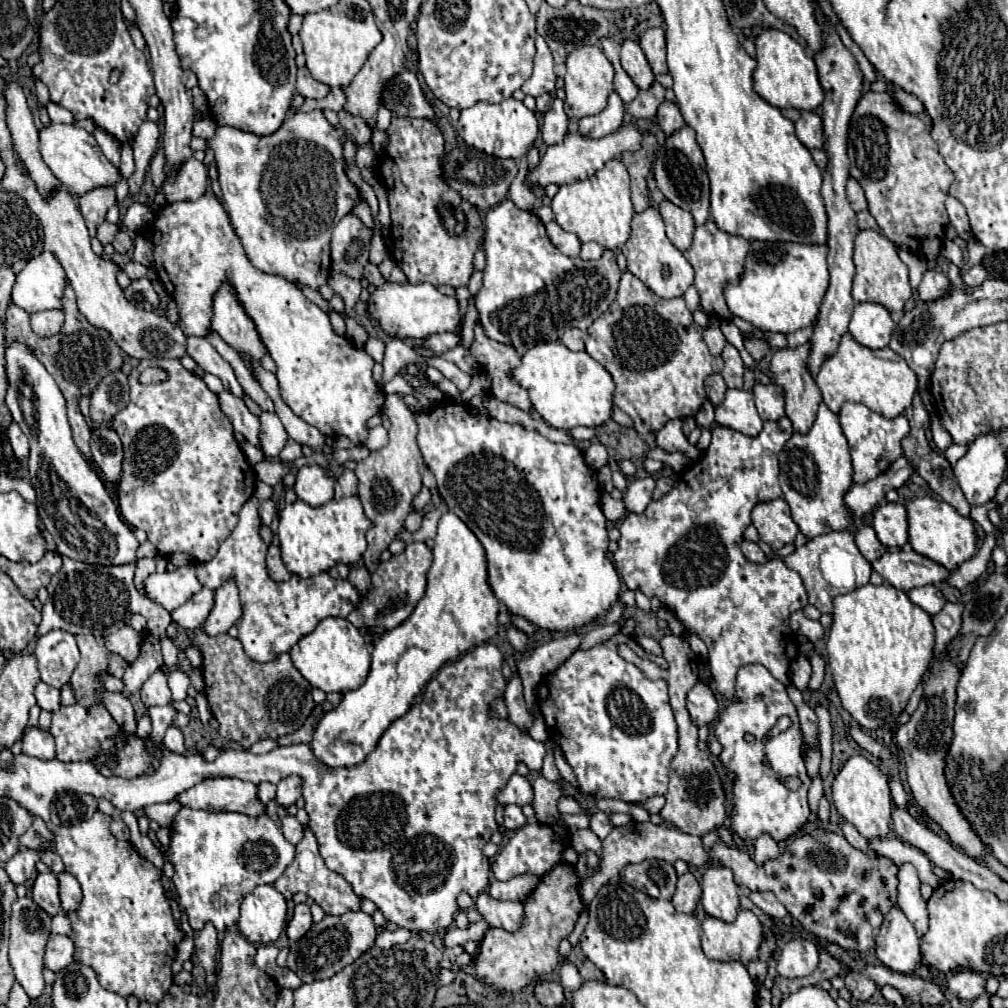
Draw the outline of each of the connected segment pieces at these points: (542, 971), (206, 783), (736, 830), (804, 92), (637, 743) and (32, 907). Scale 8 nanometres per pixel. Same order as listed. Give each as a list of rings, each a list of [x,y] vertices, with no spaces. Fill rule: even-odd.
[[[561,862],[551,872],[547,872],[539,886],[529,894],[525,902],[525,920],[517,932],[489,928],[475,958],[477,976],[497,992],[519,992],[529,982],[545,978],[557,968],[559,942],[573,932],[581,912],[583,902],[579,896],[577,872],[571,864]]]
[[[207,778],[177,800],[189,808],[201,808],[209,812],[241,812],[247,816],[261,816],[265,804],[257,798],[257,786],[237,778]]]
[[[759,664],[743,666],[737,674],[733,704],[721,710],[713,734],[723,746],[723,752],[719,756],[721,764],[735,774],[731,786],[731,832],[741,840],[757,840],[761,834],[769,834],[775,842],[783,842],[789,836],[797,834],[809,818],[807,790],[811,780],[803,764],[803,738],[799,732],[797,710],[789,700],[785,686]],[[781,716],[791,718],[791,728],[767,738]],[[747,732],[755,736],[755,742],[745,742],[743,736]],[[791,776],[797,776],[801,780],[801,786],[797,790],[791,790],[783,784],[783,780]]]
[[[763,30],[755,40],[755,58],[757,68],[753,72],[753,88],[755,92],[767,100],[771,106],[795,108],[795,110],[817,110],[825,98],[823,88],[817,78],[815,62],[809,54],[805,54],[803,46],[797,44],[789,34],[781,30]]]
[[[619,632],[589,650],[577,648],[555,672],[547,674],[537,688],[537,706],[545,718],[549,738],[561,748],[583,792],[595,794],[597,798],[619,798],[639,804],[649,796],[665,794],[667,790],[667,766],[677,752],[677,726],[669,706],[667,682],[647,680],[635,664],[627,664],[617,654],[619,642],[625,642],[639,658],[647,658],[659,668],[667,668],[663,656],[645,652],[633,638]]]
[[[29,894],[25,898],[19,898],[17,902],[13,902],[11,934],[9,934],[9,960],[15,970],[17,982],[25,988],[29,998],[41,996],[43,988],[45,988],[41,972],[43,972],[43,950],[45,950],[45,944],[49,938],[49,924],[51,924],[51,916],[45,910],[41,910]]]

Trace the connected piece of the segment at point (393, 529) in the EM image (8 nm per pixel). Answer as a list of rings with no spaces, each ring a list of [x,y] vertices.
[[[399,394],[385,398],[385,410],[383,410],[391,422],[389,428],[389,444],[381,450],[373,450],[365,460],[357,462],[355,474],[359,478],[359,500],[363,504],[365,516],[373,522],[373,526],[367,530],[367,552],[363,554],[363,562],[369,572],[375,570],[379,564],[379,554],[395,540],[395,536],[401,532],[405,518],[409,512],[413,512],[413,500],[421,492],[421,476],[425,472],[425,464],[421,458],[421,452],[415,444],[417,426],[413,422],[413,412],[403,404]]]

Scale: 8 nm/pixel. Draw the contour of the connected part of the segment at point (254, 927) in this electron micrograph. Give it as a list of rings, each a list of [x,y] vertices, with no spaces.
[[[271,884],[257,886],[241,902],[239,932],[253,944],[271,944],[287,924],[287,904]]]

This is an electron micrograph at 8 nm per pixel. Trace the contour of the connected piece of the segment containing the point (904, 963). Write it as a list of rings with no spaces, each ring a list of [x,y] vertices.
[[[897,906],[885,916],[875,942],[875,952],[883,966],[899,974],[911,974],[919,964],[919,936]]]

